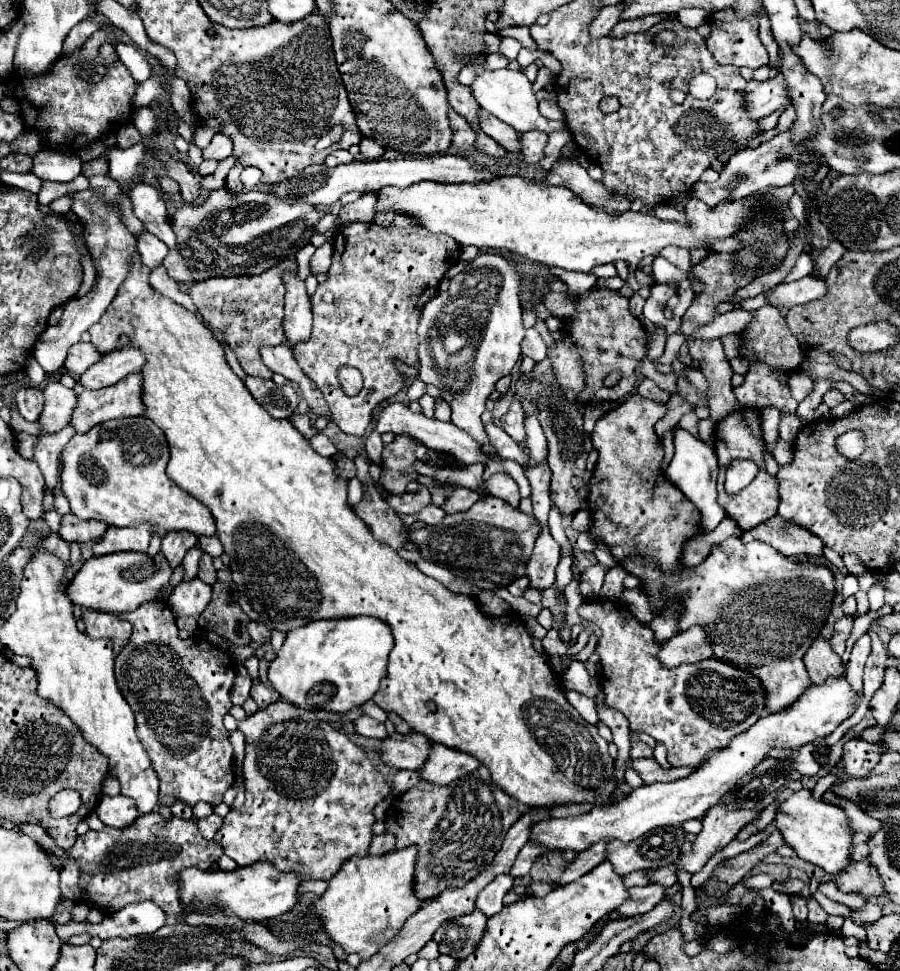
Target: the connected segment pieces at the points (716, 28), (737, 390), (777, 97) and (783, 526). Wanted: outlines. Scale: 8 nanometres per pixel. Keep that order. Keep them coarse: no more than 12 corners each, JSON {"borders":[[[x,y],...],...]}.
{"borders":[[[712,13],[706,47],[720,65],[768,63],[758,19]],[[750,363],[734,387],[742,407],[776,407],[796,413],[786,377]],[[782,73],[764,83],[748,81],[742,103],[748,119],[788,107]],[[770,517],[742,533],[784,557],[822,557],[824,543],[806,527]]]}

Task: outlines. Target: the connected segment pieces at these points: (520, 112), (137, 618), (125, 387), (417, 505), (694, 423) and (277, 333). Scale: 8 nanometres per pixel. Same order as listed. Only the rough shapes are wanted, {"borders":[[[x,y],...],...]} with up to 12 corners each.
{"borders":[[[486,53],[476,67],[474,99],[520,133],[552,133],[563,122],[544,119],[532,83],[512,69],[484,69]],[[164,601],[132,625],[116,683],[158,805],[222,803],[234,659],[180,639]],[[142,375],[82,391],[70,425],[86,433],[118,417],[144,413]],[[422,485],[416,493],[387,497],[400,513],[418,513],[430,503],[430,491]],[[694,411],[678,421],[682,429],[690,429],[696,439],[698,437],[698,417]],[[284,271],[192,283],[202,319],[250,377],[284,343]]]}

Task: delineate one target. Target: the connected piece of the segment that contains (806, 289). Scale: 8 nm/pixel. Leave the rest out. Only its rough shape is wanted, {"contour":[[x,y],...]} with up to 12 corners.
{"contour":[[814,275],[780,283],[766,293],[772,307],[794,307],[826,295]]}

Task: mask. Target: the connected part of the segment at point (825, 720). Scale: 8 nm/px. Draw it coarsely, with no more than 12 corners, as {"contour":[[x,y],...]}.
{"contour":[[846,677],[760,717],[688,777],[590,813],[530,843],[580,853],[714,807],[770,749],[800,749],[858,709]]}

